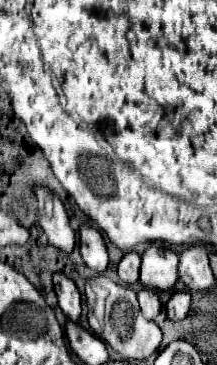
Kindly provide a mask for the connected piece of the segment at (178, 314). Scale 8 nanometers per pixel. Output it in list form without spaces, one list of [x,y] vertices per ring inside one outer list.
[[[185,291],[173,293],[171,299],[167,301],[165,309],[167,309],[169,319],[173,319],[173,321],[183,321],[183,319],[189,315],[189,311],[191,311],[191,295],[185,293]]]

